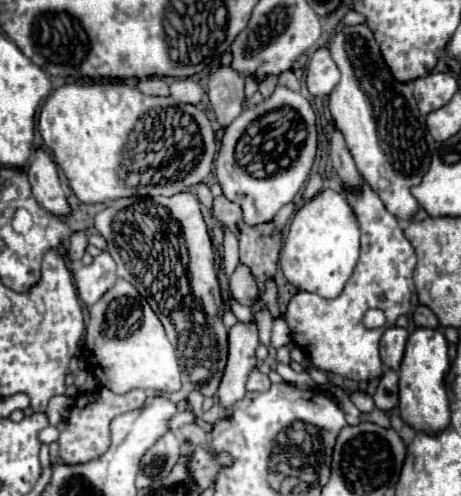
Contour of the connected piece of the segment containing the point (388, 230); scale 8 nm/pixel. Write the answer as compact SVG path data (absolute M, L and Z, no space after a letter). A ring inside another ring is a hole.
M363 185L363 191L359 195L351 195L349 203L363 231L361 257L353 275L335 299L323 299L315 293L297 291L287 305L285 321L291 331L291 341L307 353L311 365L353 381L371 381L383 373L379 357L379 339L383 331L393 327L399 315L411 313L417 255L405 239L401 223L383 207L383 201L375 195L375 191L371 191L371 187ZM369 309L381 309L387 315L387 323L381 329L367 329L363 325L363 315Z

